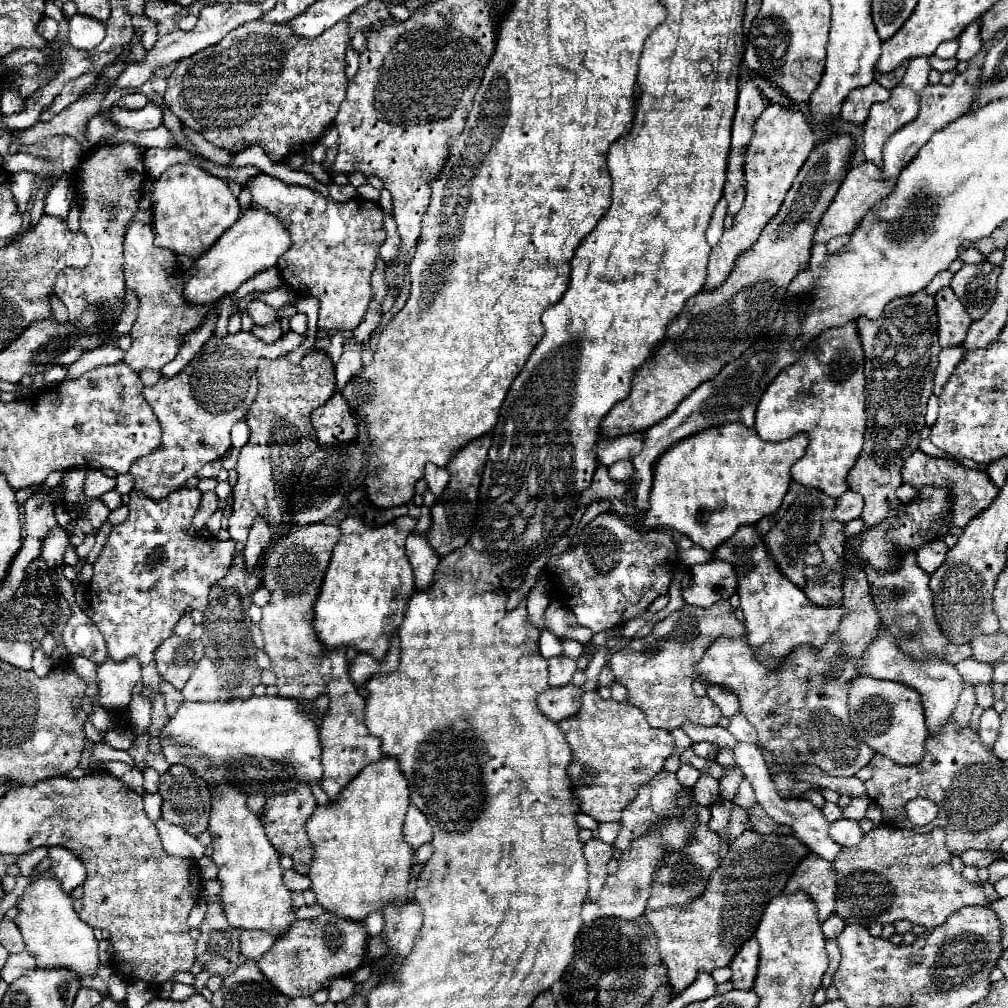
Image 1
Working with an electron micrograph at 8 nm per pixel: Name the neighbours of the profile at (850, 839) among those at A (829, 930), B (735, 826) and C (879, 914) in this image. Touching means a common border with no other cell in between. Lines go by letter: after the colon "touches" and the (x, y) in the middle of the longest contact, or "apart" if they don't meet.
A: apart
B: apart
C: touches (856, 844)

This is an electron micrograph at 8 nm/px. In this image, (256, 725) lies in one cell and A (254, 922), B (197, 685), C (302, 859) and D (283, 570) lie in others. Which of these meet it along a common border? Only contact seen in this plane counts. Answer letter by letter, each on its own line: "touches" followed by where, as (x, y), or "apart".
A: touches (233, 786)
B: touches (204, 701)
C: touches (290, 791)
D: touches (319, 723)

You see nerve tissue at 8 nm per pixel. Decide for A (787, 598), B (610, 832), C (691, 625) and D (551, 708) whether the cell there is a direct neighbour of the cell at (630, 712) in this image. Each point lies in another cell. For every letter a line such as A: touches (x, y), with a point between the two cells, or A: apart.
A: apart
B: touches (609, 821)
C: touches (646, 718)
D: touches (576, 712)

